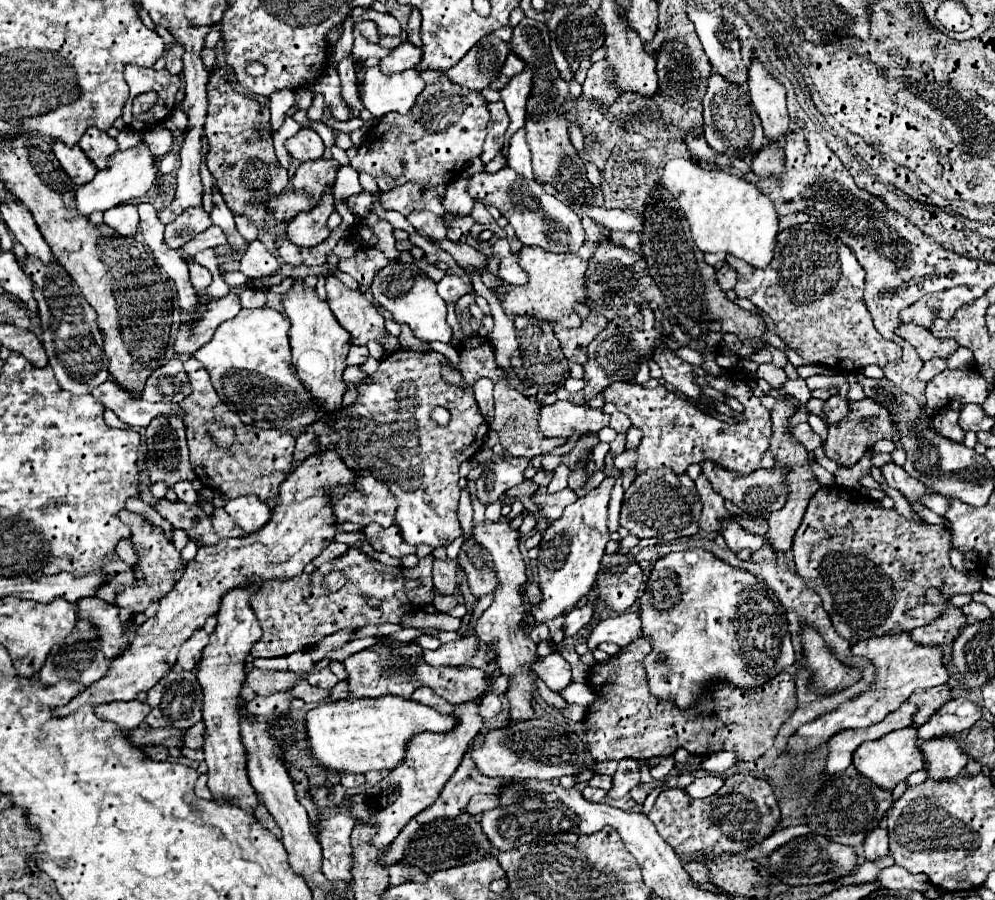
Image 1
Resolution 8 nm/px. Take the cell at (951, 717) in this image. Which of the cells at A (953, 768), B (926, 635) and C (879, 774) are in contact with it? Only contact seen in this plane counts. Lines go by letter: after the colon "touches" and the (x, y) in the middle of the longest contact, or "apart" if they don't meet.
A: touches (937, 737)
B: apart
C: touches (916, 736)

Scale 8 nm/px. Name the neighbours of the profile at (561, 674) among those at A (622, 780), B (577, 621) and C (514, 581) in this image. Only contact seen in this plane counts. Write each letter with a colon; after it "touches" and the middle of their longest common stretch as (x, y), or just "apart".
A: apart
B: apart
C: touches (532, 668)

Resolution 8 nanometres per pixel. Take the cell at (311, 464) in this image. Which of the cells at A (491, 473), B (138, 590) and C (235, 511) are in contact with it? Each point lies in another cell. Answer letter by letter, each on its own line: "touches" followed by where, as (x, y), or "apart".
A: apart
B: touches (174, 584)
C: touches (263, 525)

